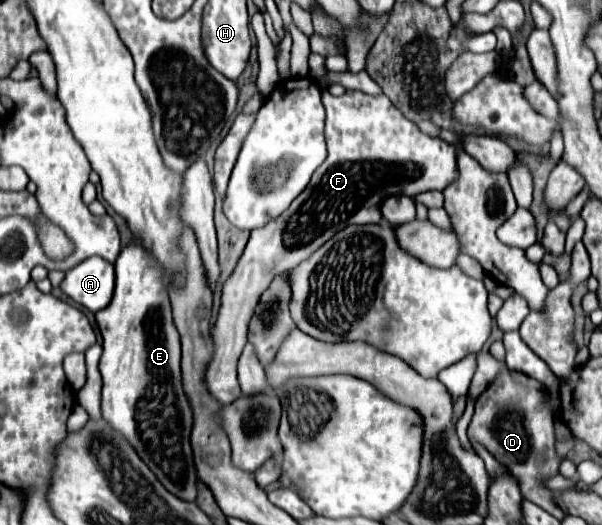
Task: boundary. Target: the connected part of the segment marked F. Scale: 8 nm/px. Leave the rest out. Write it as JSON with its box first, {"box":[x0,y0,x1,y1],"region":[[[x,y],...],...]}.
{"box":[205,89,457,405],"region":[[[323,89],[321,97],[327,111],[325,137],[329,155],[325,163],[313,173],[305,191],[285,213],[281,213],[281,217],[251,231],[237,267],[223,283],[219,315],[211,329],[213,359],[205,371],[205,385],[211,397],[225,405],[241,397],[237,361],[247,343],[249,321],[255,307],[277,275],[297,267],[343,227],[353,223],[381,223],[381,203],[387,197],[415,197],[431,189],[441,191],[455,179],[457,149],[437,137],[421,133],[413,121],[401,117],[401,111],[389,97],[371,97],[359,91],[347,91],[341,97],[333,97],[327,89]]]}

